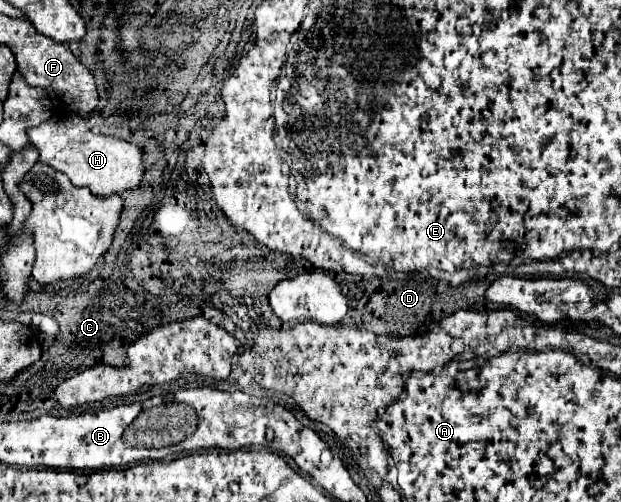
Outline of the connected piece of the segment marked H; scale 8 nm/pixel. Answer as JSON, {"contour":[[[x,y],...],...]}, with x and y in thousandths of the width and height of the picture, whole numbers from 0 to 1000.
{"contour":[[[106,225],[106,237],[81,233],[61,253],[45,257],[42,269],[55,297],[61,297],[68,325],[103,345],[116,361],[116,369],[142,373],[151,388],[174,392],[225,369],[232,337],[229,301],[206,281],[148,265],[129,229]]]}

